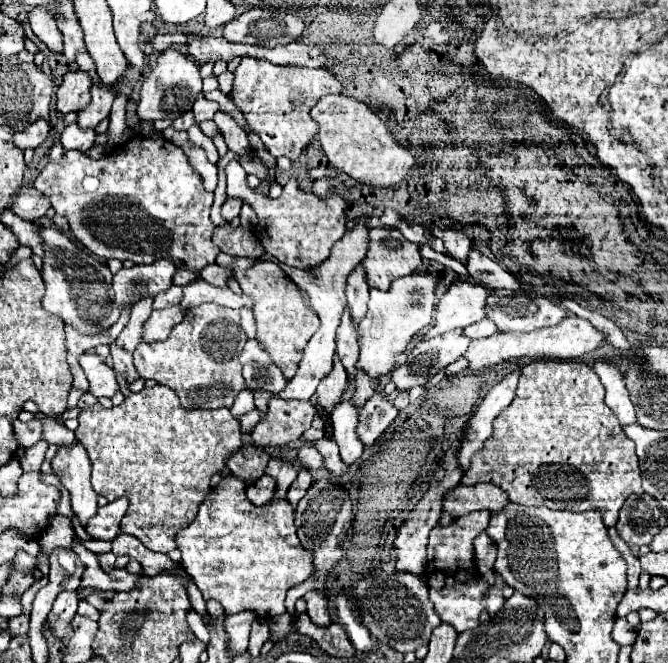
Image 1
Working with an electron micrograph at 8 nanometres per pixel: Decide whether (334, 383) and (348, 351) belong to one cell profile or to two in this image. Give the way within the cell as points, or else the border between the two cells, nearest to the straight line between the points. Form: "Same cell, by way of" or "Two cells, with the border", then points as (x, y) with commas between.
Two cells, with the border (335, 354), (338, 354), (340, 356), (342, 365), (344, 365), (344, 367), (346, 368), (346, 371), (348, 372), (348, 377), (351, 380)

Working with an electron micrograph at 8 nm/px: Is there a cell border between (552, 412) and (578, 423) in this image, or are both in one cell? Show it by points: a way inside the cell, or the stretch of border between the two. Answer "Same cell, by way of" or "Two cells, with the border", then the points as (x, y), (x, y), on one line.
Same cell, by way of (569, 413)

